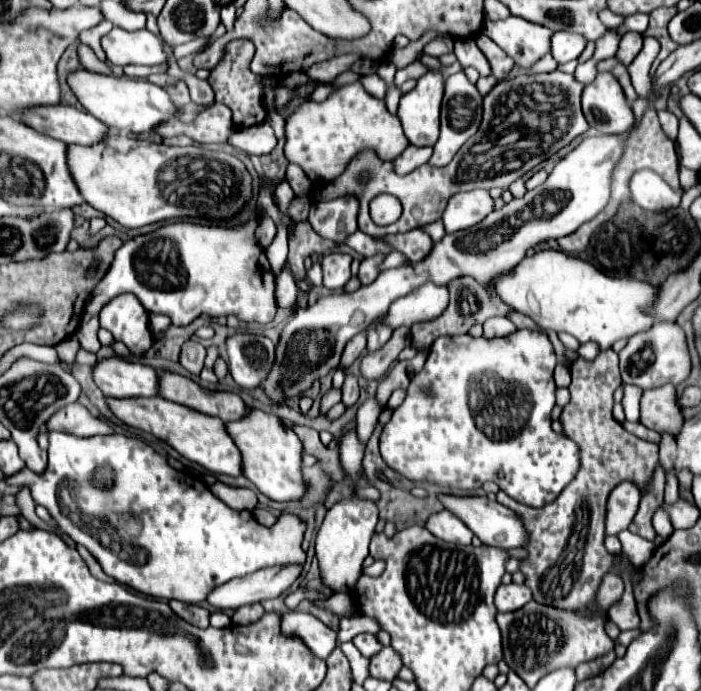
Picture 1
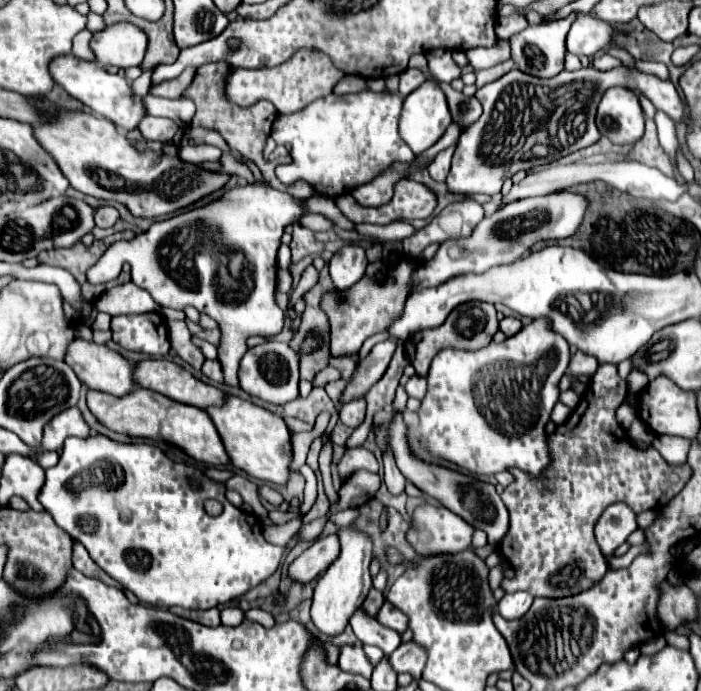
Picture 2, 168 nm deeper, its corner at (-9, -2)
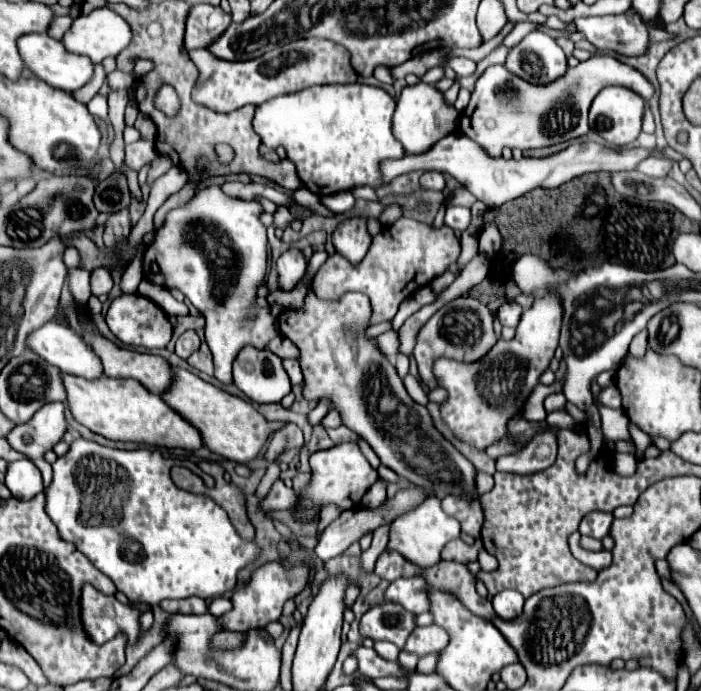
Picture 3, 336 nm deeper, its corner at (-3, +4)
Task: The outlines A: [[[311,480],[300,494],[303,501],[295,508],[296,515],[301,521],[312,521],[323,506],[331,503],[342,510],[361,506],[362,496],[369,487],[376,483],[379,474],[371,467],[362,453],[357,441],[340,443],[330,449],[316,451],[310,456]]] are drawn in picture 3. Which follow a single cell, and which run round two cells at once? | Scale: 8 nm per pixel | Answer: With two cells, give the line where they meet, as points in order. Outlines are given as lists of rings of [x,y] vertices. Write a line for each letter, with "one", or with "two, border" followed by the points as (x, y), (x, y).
A: one

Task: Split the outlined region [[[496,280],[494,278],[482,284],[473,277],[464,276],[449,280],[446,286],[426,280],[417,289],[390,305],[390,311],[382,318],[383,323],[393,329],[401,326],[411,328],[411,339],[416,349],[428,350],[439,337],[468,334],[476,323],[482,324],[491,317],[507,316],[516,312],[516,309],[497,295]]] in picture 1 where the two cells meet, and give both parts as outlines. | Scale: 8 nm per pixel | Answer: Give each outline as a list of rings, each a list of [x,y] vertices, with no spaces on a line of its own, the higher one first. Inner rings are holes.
[[[456,277],[449,280],[446,287],[450,298],[447,308],[436,319],[415,323],[411,327],[411,339],[417,350],[428,350],[430,345],[442,336],[457,336],[468,334],[470,328],[476,323],[482,324],[487,319],[496,316],[507,316],[515,313],[516,309],[501,300],[501,296],[496,293],[496,280],[491,279],[486,284],[477,282],[473,277]]]
[[[426,280],[417,289],[390,305],[390,311],[382,320],[393,329],[401,326],[411,328],[415,323],[436,319],[445,311],[449,301],[446,286]]]

